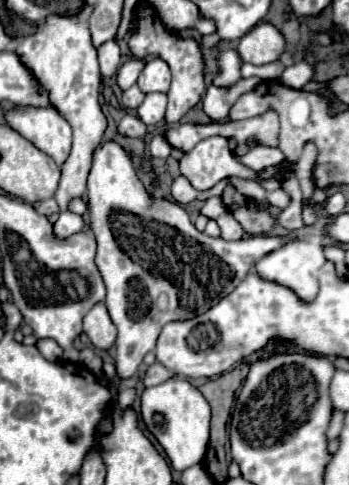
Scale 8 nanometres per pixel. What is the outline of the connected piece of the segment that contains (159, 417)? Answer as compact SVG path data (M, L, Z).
M173 375L165 383L147 387L141 395L141 419L145 427L155 435L159 445L165 449L173 469L189 469L205 457L209 443L209 421L211 407L203 393L187 379Z

